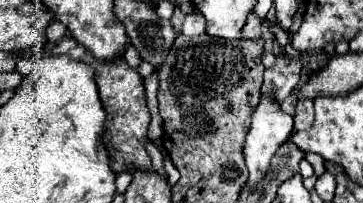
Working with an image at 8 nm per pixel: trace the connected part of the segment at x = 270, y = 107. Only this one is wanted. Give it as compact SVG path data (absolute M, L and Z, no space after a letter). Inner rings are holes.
M262 95L256 113L252 115L250 131L244 145L244 159L250 171L248 185L256 185L264 179L270 159L276 149L292 133L292 117L280 109L280 103L272 95Z

